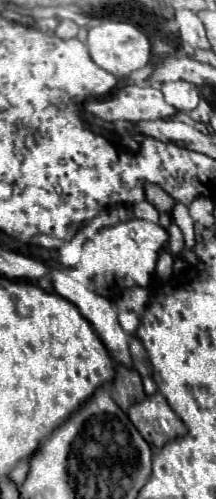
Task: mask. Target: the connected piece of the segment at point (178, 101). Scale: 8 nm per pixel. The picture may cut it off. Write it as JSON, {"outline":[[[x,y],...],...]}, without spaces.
{"outline":[[[170,81],[160,83],[160,91],[168,105],[172,105],[176,111],[192,111],[200,103],[200,89],[186,83],[186,81]]]}

